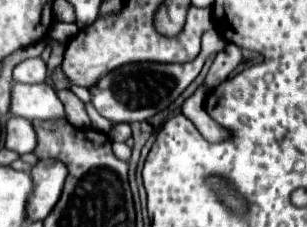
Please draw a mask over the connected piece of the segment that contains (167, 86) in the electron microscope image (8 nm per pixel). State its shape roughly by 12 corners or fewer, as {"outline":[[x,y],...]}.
{"outline":[[214,31],[190,63],[130,63],[90,87],[112,123],[166,109],[226,47]]}

